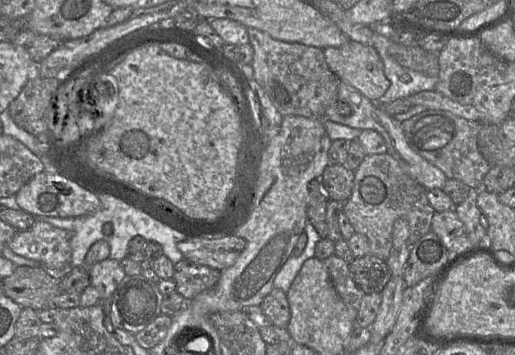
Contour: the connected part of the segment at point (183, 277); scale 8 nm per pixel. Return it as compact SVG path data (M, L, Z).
M185 258L174 265L173 279L176 283L176 291L187 301L214 287L220 276L221 271L193 263Z

